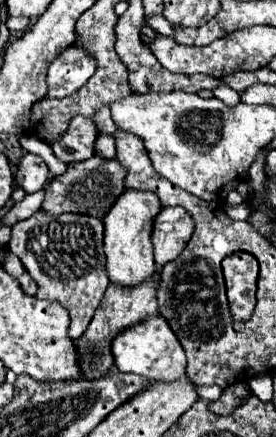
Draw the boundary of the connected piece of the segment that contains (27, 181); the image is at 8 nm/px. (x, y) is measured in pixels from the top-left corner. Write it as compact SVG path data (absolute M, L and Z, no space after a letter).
M24 154L20 158L18 172L16 172L16 186L20 186L26 194L30 194L30 188L32 190L44 188L48 180L50 180L50 170L40 156Z

